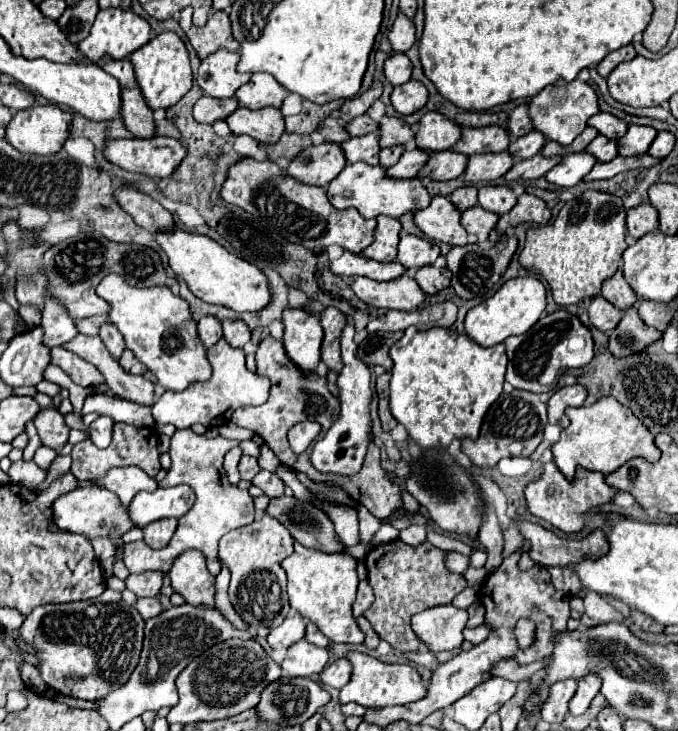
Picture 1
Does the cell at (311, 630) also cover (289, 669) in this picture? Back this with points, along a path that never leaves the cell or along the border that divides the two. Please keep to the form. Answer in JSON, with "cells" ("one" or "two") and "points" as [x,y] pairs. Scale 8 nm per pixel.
{"cells":"two","points":[[305,638],[310,643],[316,645],[317,647],[327,649]]}

